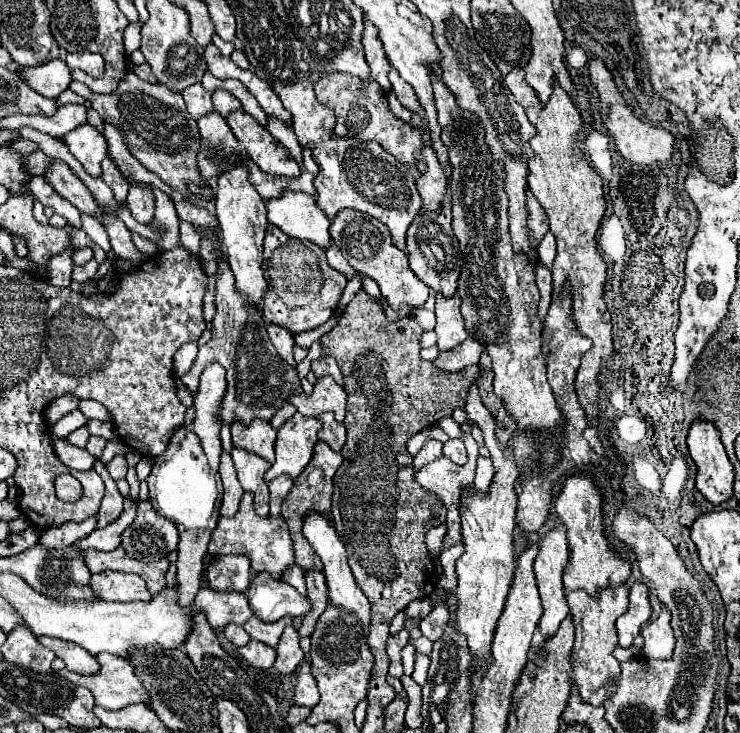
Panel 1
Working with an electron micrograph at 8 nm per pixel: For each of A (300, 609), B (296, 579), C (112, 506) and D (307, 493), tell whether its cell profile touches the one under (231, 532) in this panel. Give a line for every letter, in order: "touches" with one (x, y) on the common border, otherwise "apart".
A: touches (268, 573)
B: touches (286, 568)
C: apart
D: touches (290, 537)

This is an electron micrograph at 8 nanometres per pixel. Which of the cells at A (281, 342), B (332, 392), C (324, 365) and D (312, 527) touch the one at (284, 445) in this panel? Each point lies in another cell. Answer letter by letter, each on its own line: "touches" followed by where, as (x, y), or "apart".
A: apart
B: touches (306, 415)
C: apart
D: apart

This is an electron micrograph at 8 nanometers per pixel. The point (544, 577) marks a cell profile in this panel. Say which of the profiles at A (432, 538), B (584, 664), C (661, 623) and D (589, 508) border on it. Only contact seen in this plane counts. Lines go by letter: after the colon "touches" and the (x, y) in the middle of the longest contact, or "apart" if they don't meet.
A: apart
B: touches (566, 604)
C: apart
D: touches (568, 556)

